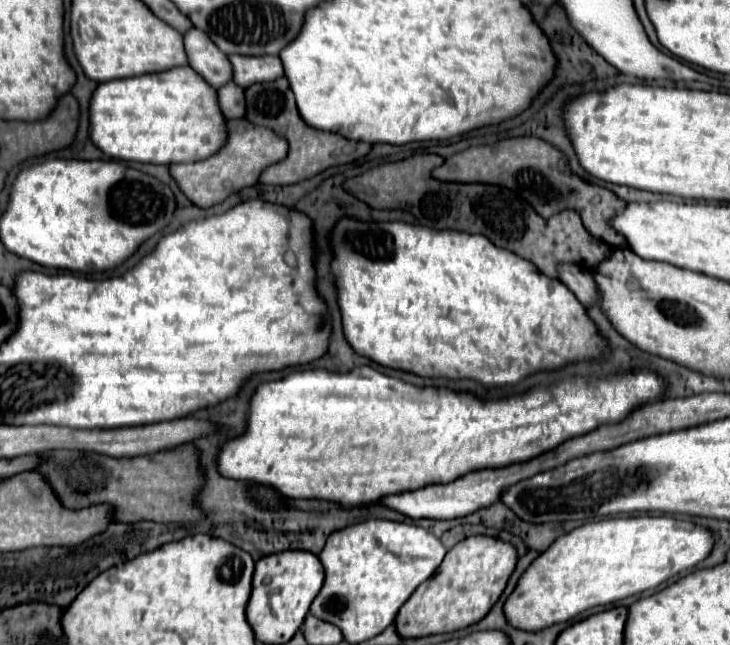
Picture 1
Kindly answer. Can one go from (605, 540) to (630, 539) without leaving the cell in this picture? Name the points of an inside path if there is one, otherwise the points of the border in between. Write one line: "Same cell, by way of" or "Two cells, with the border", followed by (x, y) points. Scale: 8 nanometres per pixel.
Same cell, by way of (610, 546)

